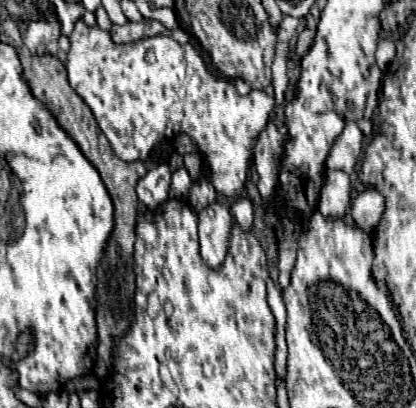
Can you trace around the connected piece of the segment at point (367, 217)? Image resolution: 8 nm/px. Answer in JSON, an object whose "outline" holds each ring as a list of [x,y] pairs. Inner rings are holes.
{"outline":[[[370,188],[358,194],[356,200],[352,202],[352,218],[362,230],[374,232],[382,218],[382,208],[384,208],[382,194],[376,188]]]}

